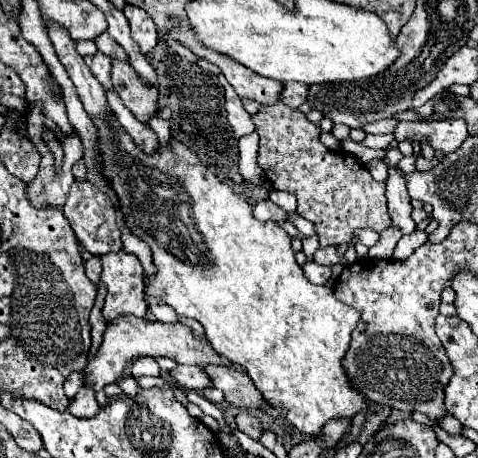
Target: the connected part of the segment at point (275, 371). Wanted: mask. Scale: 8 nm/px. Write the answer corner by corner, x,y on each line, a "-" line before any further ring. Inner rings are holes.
112,115
112,127
108,127
104,121
100,119
94,119
96,127
98,127
98,143
100,143
100,149
102,149
102,171
104,171
104,177
110,181
112,189
116,191
118,199
120,199
120,211
124,213
124,219
126,219
126,225
130,227
130,231
140,237
142,241
146,241
152,249
152,255
154,255
154,265
158,269
156,277
154,279
146,279
146,295
152,295
152,297
158,297
162,301
166,301
170,307
174,307
174,311
178,311
178,315
186,315
190,319
196,319
204,331
206,331
206,337
210,339
210,345
214,347
216,353
228,357
230,361
234,361
236,365
242,365
248,373
248,377
254,381
256,389
264,395
264,399
286,419
288,425
292,425
294,429
298,429
300,433
304,435
310,435
310,437
318,437
322,433
322,427
332,421
332,419
338,419
338,417
354,417
358,415
360,411
368,409
370,407
370,401
354,391
348,375
346,375
346,369
342,367
342,359
350,347
350,335
354,331
354,327
358,325
360,321
360,315
356,309
344,305
342,301
338,301
332,293
330,287
324,287
324,285
312,285
304,273
302,273
302,267
296,263
296,257
294,257
294,251
292,251
292,245
290,245
290,235
280,229
274,221
270,223
262,223
258,219
252,217
252,205
238,193
232,191
230,185
222,183
216,175
212,175
202,163
200,159
196,157
196,153
192,149
188,149
184,143
178,143
172,139
172,147
166,149
166,147
160,147
158,151
160,153
154,153
154,155
144,155
136,145
134,141
130,139
130,135
124,131
124,127
118,123
118,119

